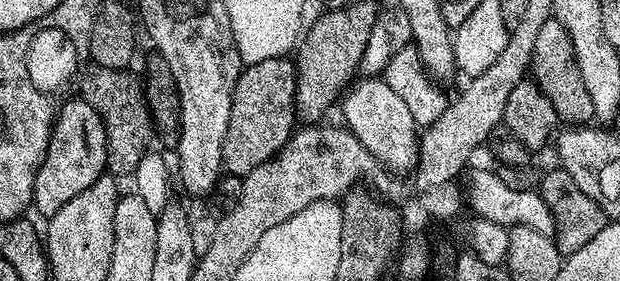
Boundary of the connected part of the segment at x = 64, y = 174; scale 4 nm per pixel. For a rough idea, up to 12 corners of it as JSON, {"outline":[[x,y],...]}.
{"outline":[[68,97],[33,184],[61,212],[108,169],[106,126]]}

